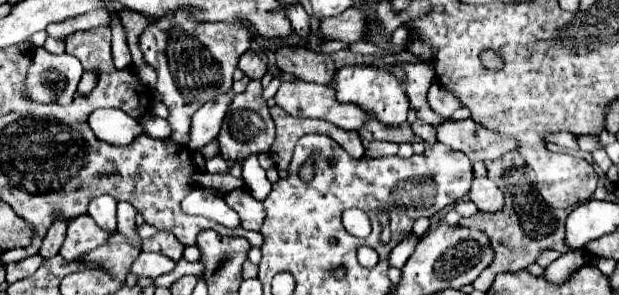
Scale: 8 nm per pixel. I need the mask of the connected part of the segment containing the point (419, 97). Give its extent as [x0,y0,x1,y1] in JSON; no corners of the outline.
[403,64,445,128]

